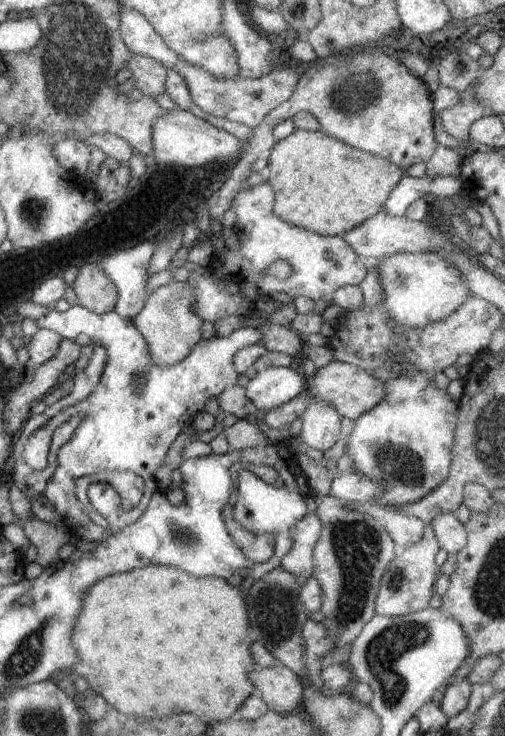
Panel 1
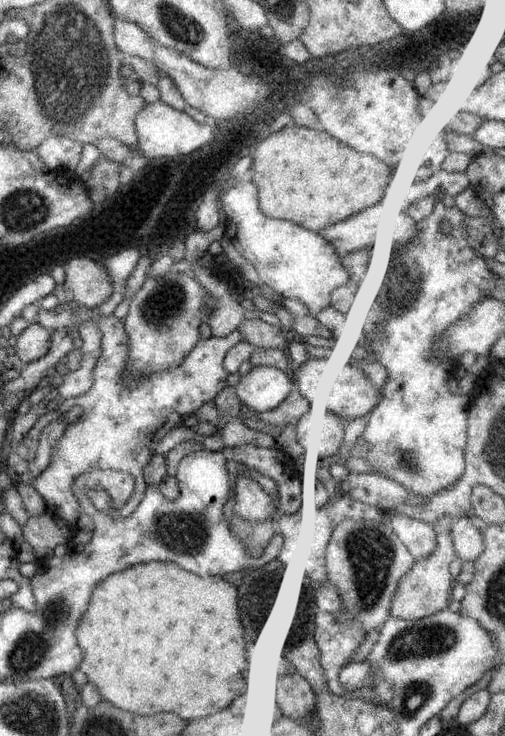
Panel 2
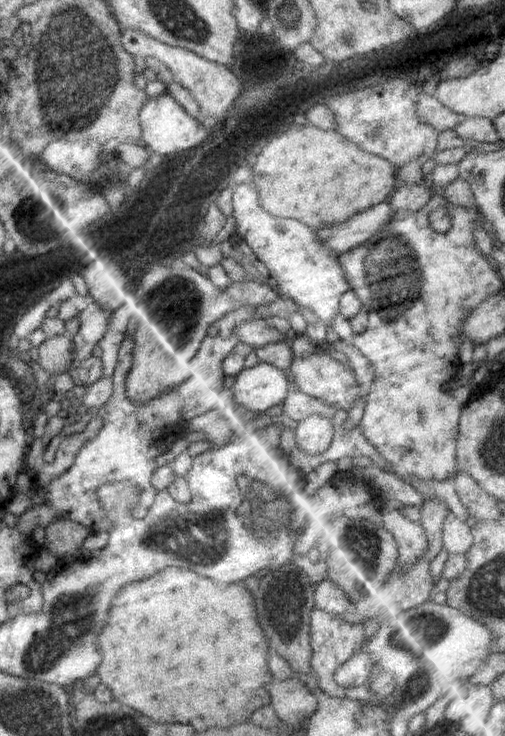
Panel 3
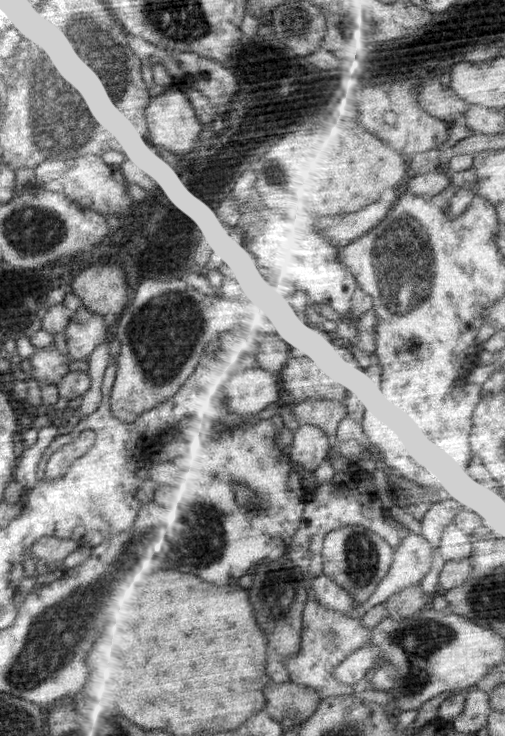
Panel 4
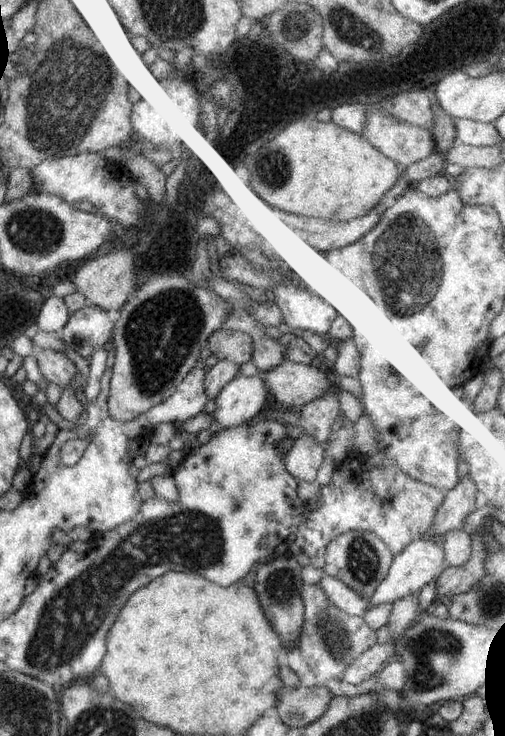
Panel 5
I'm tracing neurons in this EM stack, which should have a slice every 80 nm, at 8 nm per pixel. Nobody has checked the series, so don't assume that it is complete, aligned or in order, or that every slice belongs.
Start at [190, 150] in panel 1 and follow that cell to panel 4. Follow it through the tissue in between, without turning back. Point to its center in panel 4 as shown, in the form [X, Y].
[173, 123]

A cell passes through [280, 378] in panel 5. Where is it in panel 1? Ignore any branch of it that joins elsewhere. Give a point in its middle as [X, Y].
[352, 391]

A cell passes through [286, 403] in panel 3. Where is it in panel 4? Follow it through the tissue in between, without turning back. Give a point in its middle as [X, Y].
[325, 414]

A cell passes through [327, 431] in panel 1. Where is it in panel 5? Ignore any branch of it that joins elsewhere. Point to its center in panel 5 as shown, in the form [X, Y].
[304, 461]

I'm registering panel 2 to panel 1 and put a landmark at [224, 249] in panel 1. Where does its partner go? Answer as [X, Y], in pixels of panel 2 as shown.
[215, 246]

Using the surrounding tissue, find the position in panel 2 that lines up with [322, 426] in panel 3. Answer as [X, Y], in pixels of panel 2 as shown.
[330, 431]

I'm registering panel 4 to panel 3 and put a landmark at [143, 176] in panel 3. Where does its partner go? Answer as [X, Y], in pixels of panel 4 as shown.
[138, 191]

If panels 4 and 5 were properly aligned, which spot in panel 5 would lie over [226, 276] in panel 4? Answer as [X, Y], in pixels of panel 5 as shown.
[227, 270]

